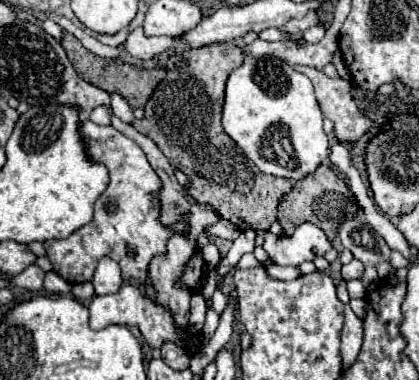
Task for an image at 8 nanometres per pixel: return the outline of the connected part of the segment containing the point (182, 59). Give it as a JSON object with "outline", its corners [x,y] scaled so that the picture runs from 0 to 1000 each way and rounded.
{"outline":[[[508,113],[475,129],[442,129],[432,139],[413,139],[399,161],[399,197],[375,224],[365,255],[346,276],[346,313],[317,318],[317,334],[360,361],[370,382],[384,392],[384,403],[403,418],[413,439],[427,439],[446,461],[446,508],[470,534],[504,539],[523,571],[547,576],[556,592],[566,592],[575,608],[589,603],[632,603],[661,582],[661,539],[666,524],[695,503],[699,482],[690,471],[671,471],[656,461],[637,461],[599,429],[575,392],[566,392],[566,376],[532,345],[527,329],[527,297],[532,297],[532,261],[537,261],[537,213],[556,182],[566,182],[580,166],[580,134],[561,113]]]}

